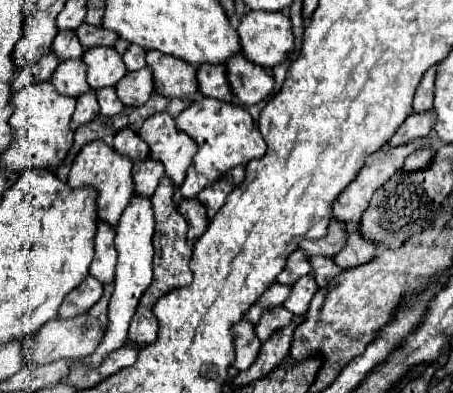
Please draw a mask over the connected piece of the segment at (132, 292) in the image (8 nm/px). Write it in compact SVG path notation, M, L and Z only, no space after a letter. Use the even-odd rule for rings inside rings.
M133 196L133 200L129 202L129 206L125 208L125 212L121 214L121 220L117 224L117 270L115 270L115 292L111 296L109 302L109 328L103 336L103 342L99 344L99 348L83 358L85 364L89 366L99 366L101 360L117 350L125 338L127 338L127 330L129 330L129 322L135 314L135 306L139 302L139 298L143 296L143 292L147 290L147 286L151 284L151 260L153 260L153 246L151 246L151 238L155 232L155 220L153 220L153 204L151 200L141 200L139 196Z

